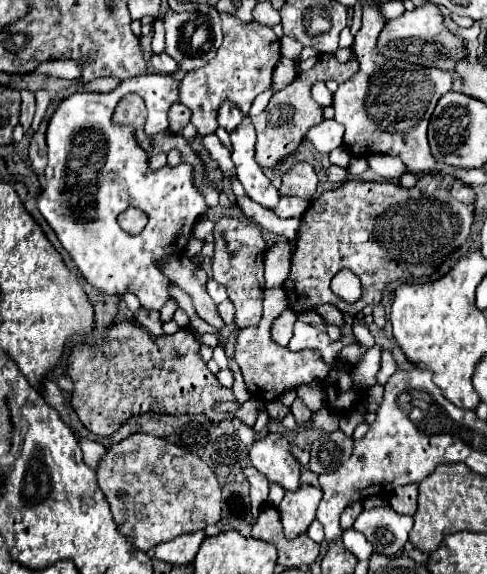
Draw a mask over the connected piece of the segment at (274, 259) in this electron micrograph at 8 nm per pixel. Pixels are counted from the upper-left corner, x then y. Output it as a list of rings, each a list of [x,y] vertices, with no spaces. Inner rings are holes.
[[[275,243],[265,255],[265,285],[281,287],[289,277],[289,259],[293,253],[293,243]]]

